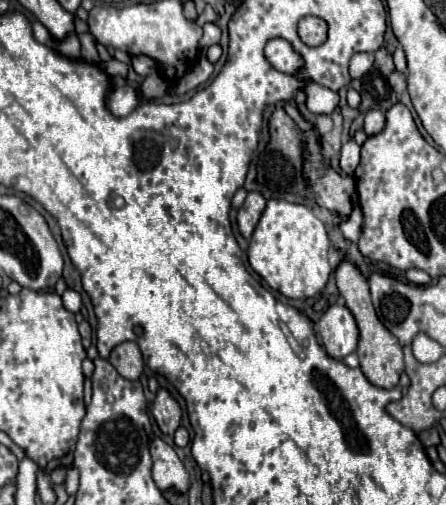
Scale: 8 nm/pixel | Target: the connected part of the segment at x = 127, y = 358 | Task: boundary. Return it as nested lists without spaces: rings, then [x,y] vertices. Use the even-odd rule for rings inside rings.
[[[134,342],[118,344],[110,352],[108,360],[112,360],[112,366],[120,372],[120,376],[124,376],[128,380],[138,380],[142,374],[142,368],[144,368],[142,354]]]

